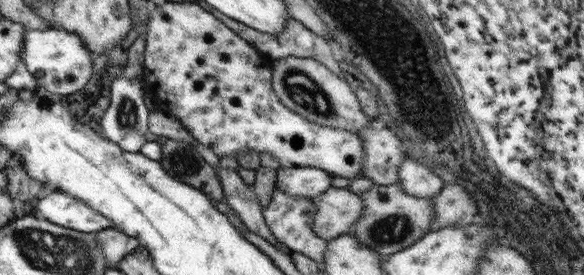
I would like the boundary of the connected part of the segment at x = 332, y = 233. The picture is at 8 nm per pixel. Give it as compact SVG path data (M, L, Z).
M329 187L310 200L317 208L311 225L314 232L326 240L348 234L363 209L361 196L344 188Z

